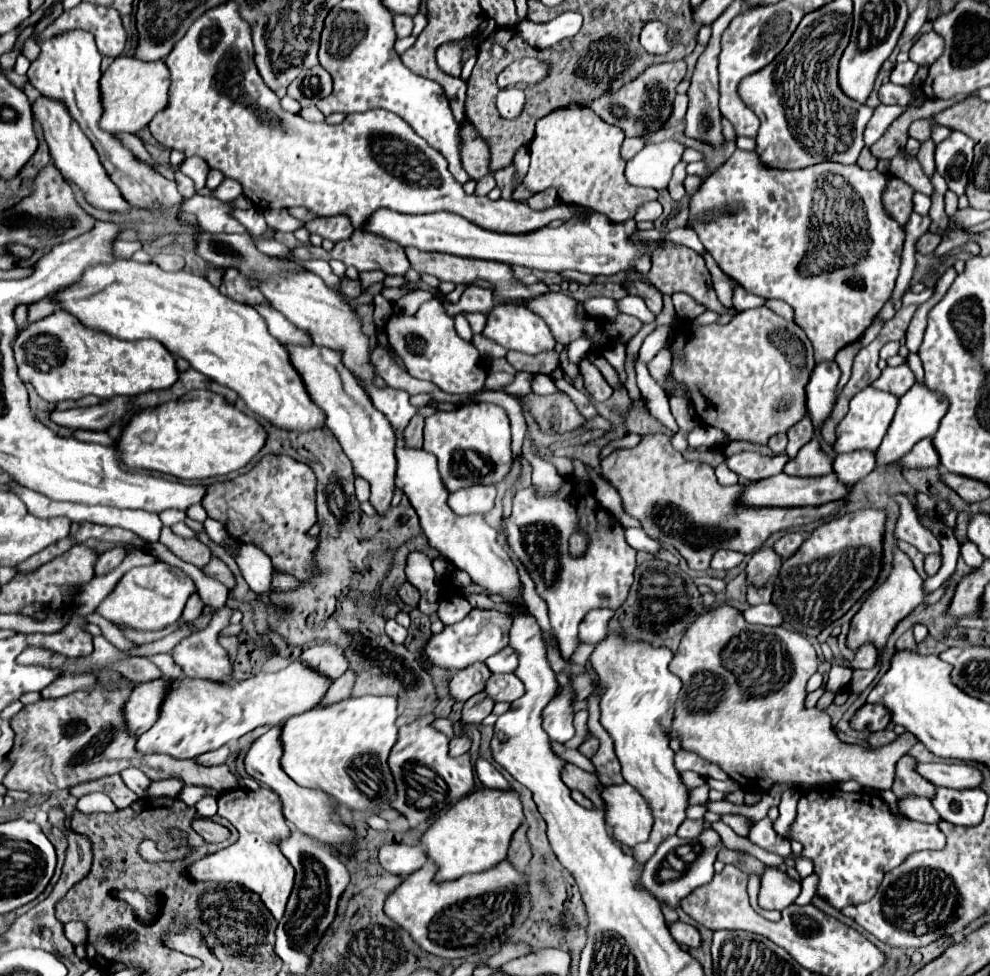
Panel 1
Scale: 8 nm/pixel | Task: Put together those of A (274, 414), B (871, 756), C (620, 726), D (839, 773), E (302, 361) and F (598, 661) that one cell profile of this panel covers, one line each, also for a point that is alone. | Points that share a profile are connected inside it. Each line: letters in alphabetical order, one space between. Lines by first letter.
A
B D
C F
E

